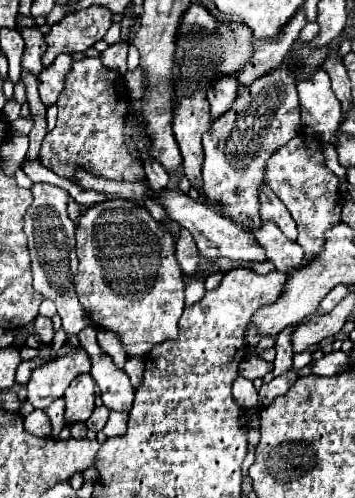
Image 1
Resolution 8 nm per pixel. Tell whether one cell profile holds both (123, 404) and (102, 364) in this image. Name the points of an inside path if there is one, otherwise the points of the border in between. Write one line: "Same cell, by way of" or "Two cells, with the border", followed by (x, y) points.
Same cell, by way of (125, 397)

